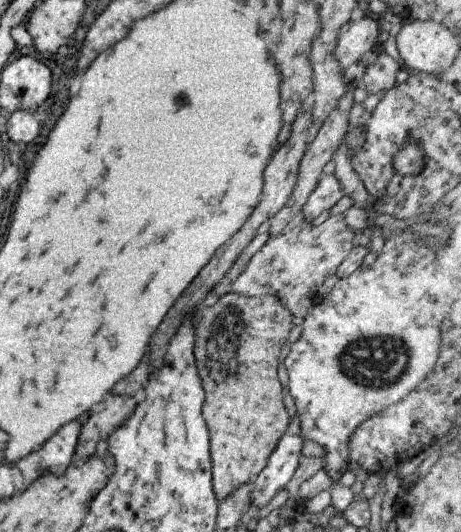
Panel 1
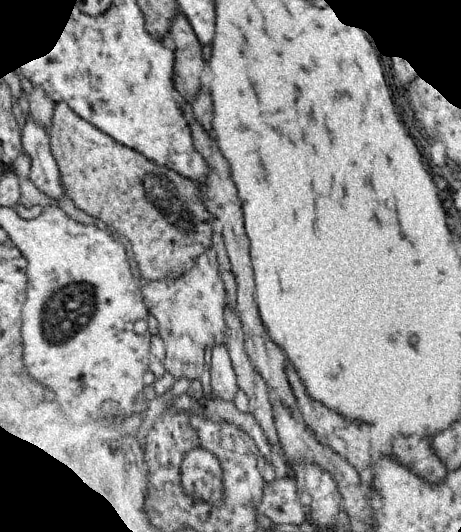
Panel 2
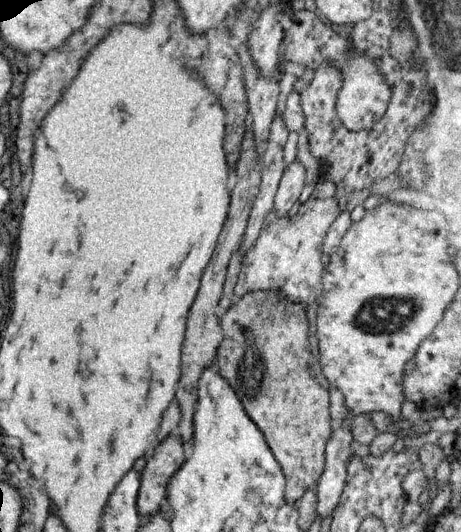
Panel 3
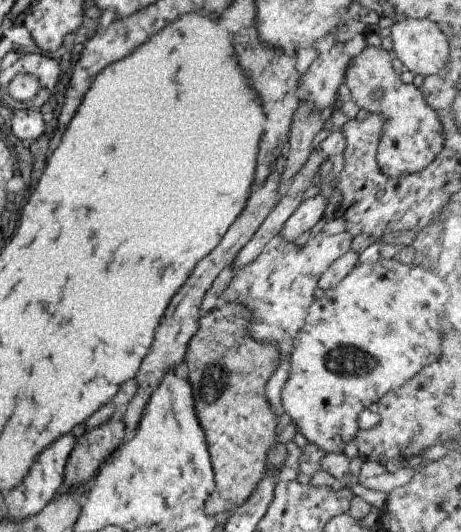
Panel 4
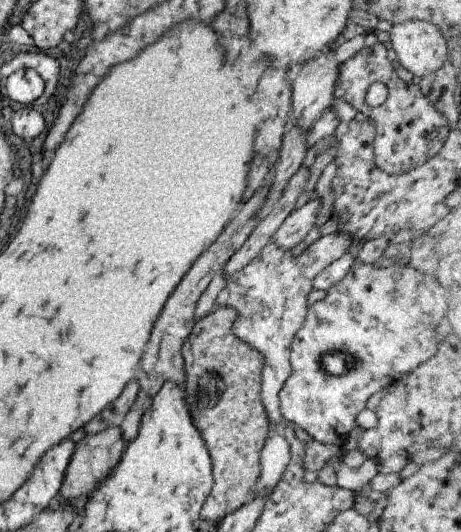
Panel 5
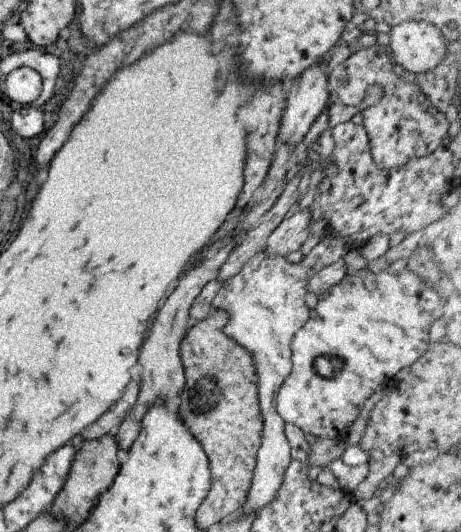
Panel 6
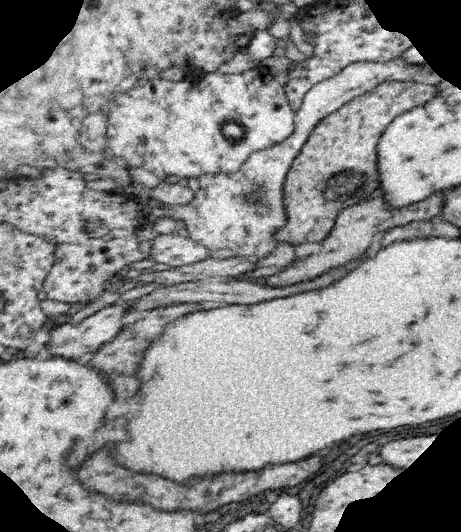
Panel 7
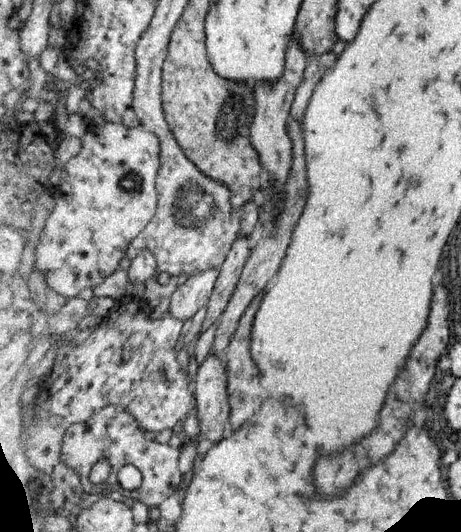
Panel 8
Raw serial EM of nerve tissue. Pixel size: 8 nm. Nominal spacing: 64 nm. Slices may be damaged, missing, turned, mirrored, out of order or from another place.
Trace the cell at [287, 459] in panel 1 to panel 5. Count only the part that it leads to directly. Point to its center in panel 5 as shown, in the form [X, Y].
[236, 531]

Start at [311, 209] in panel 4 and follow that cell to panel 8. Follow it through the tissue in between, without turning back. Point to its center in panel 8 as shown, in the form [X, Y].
[184, 302]

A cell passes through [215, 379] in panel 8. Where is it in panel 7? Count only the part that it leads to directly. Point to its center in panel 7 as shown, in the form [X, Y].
[67, 340]

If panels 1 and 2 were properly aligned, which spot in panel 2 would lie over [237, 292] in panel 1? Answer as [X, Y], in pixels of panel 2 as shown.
[206, 254]

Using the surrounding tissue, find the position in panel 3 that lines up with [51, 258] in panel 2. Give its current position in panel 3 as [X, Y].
[380, 367]

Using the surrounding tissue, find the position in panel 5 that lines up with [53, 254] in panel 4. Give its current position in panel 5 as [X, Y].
[53, 254]

